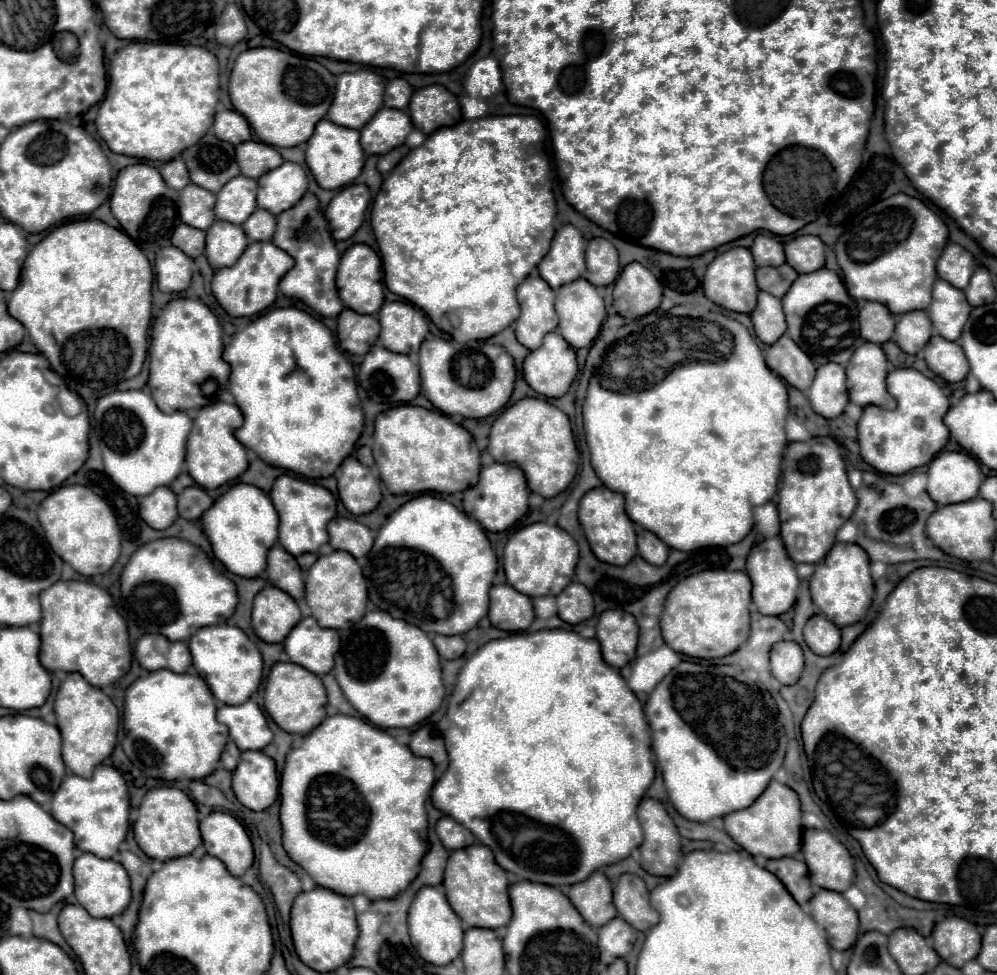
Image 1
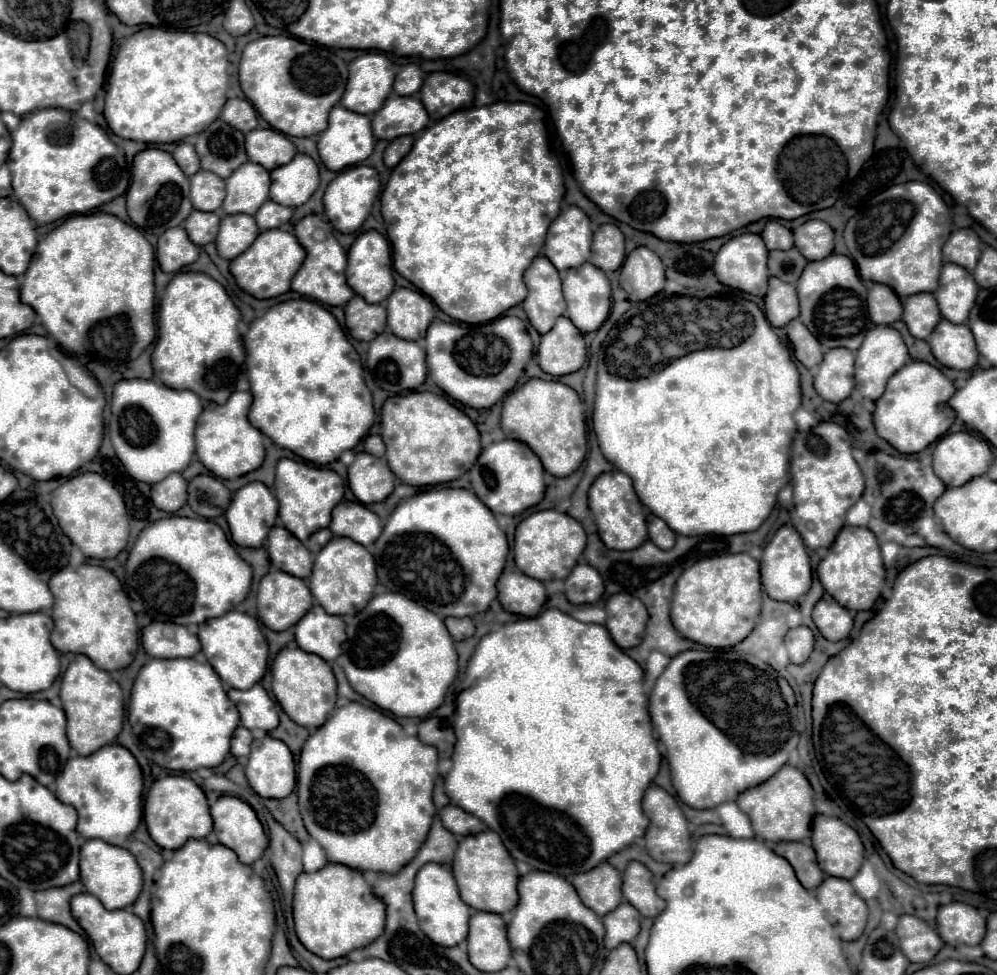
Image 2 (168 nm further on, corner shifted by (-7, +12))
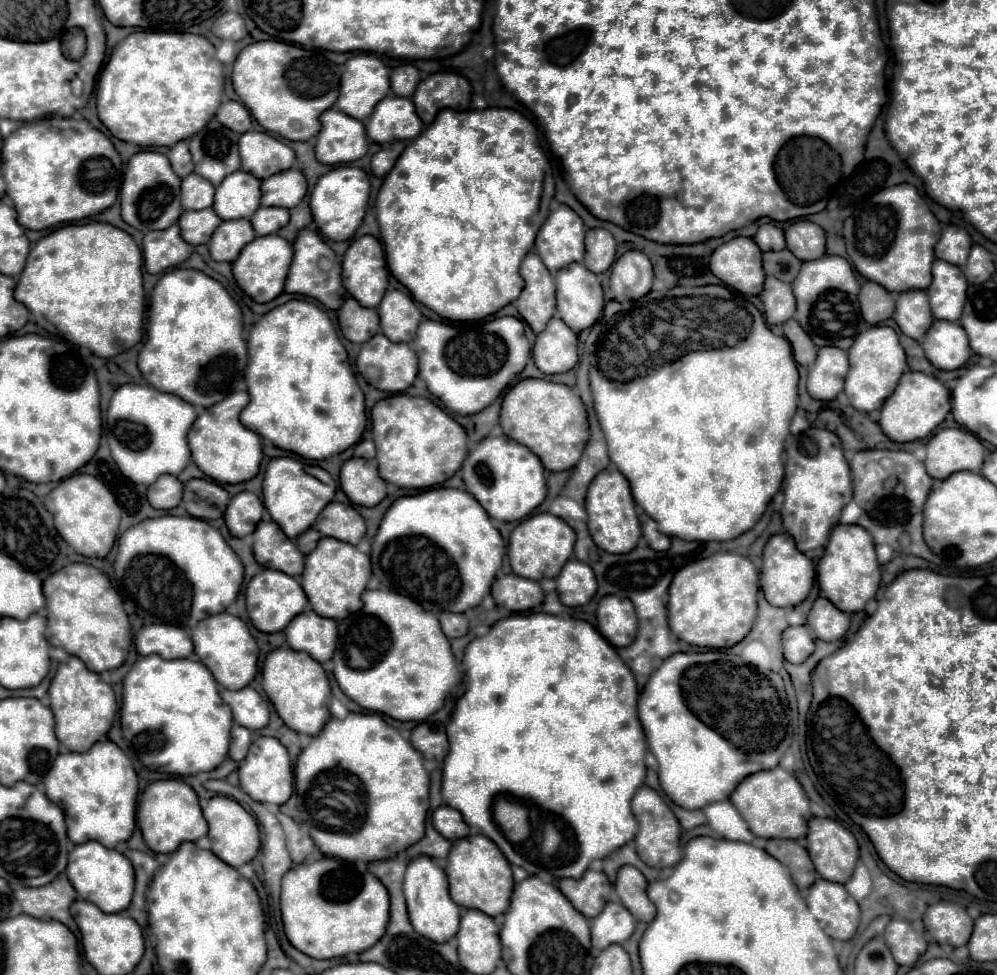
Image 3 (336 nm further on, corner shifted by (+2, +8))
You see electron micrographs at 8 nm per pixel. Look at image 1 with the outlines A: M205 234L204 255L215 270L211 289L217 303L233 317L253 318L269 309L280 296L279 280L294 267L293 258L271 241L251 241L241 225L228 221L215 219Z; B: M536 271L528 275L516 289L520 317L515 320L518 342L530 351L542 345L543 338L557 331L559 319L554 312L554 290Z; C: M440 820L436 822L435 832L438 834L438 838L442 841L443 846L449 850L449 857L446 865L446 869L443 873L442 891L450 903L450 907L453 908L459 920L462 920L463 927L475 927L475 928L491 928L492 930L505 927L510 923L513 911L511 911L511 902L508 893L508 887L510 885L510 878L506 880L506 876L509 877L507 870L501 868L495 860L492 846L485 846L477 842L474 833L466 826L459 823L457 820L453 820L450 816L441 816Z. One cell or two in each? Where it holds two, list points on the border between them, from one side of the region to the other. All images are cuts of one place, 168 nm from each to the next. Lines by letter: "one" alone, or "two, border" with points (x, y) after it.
A: two, border (251, 242), (232, 264), (220, 267), (215, 271)
B: one
C: two, border (477, 842), (463, 847), (449, 851)

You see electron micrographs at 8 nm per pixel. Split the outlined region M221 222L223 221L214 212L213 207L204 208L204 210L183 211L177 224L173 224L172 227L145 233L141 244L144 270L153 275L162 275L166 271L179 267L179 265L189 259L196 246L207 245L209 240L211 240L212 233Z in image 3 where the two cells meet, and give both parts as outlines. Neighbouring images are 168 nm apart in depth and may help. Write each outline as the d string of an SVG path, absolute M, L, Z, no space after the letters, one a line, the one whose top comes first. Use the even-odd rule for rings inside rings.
M213 207L204 210L183 211L177 221L183 240L195 248L211 240L212 233L223 222L214 212Z
M173 224L170 228L145 233L141 251L144 270L162 275L188 260L194 248L183 240L179 225Z

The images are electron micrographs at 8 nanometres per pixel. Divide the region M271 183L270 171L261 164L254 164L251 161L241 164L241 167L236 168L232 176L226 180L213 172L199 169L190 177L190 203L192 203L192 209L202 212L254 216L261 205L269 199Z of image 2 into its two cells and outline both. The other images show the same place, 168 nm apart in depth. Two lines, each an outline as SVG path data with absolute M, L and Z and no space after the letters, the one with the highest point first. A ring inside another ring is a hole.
M247 161L226 179L226 195L220 212L223 215L250 215L269 199L270 171L261 164Z
M199 169L190 177L190 203L192 209L219 213L226 195L226 180Z

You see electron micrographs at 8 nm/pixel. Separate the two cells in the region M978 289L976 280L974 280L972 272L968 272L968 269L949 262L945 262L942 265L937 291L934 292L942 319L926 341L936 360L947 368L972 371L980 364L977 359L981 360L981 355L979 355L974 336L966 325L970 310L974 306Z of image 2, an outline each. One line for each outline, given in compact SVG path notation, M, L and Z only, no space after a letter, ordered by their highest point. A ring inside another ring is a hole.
M955 263L942 265L937 291L934 292L942 319L953 324L966 323L978 294L972 272Z
M941 319L932 335L926 339L933 356L941 365L959 371L972 371L980 362L973 334L964 324L953 324Z

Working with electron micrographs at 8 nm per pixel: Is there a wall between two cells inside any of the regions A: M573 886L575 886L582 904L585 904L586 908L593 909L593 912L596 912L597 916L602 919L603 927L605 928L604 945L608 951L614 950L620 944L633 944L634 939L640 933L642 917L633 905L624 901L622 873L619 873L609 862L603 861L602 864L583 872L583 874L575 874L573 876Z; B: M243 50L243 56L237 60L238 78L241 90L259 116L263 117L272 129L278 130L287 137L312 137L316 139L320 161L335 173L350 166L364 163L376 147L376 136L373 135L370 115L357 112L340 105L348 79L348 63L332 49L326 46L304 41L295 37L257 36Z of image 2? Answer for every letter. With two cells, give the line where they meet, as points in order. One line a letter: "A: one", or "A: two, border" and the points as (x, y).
A: two, border (623, 901), (612, 909), (601, 918)
B: two, border (339, 103), (328, 112), (326, 127), (316, 139)

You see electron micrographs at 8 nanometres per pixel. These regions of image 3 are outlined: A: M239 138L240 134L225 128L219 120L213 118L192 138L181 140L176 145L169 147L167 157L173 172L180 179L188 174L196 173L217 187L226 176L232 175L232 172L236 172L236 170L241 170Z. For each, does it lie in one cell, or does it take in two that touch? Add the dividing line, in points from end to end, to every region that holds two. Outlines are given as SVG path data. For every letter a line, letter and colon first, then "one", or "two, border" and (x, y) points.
A: two, border (188, 140), (188, 150), (193, 163), (193, 172)

